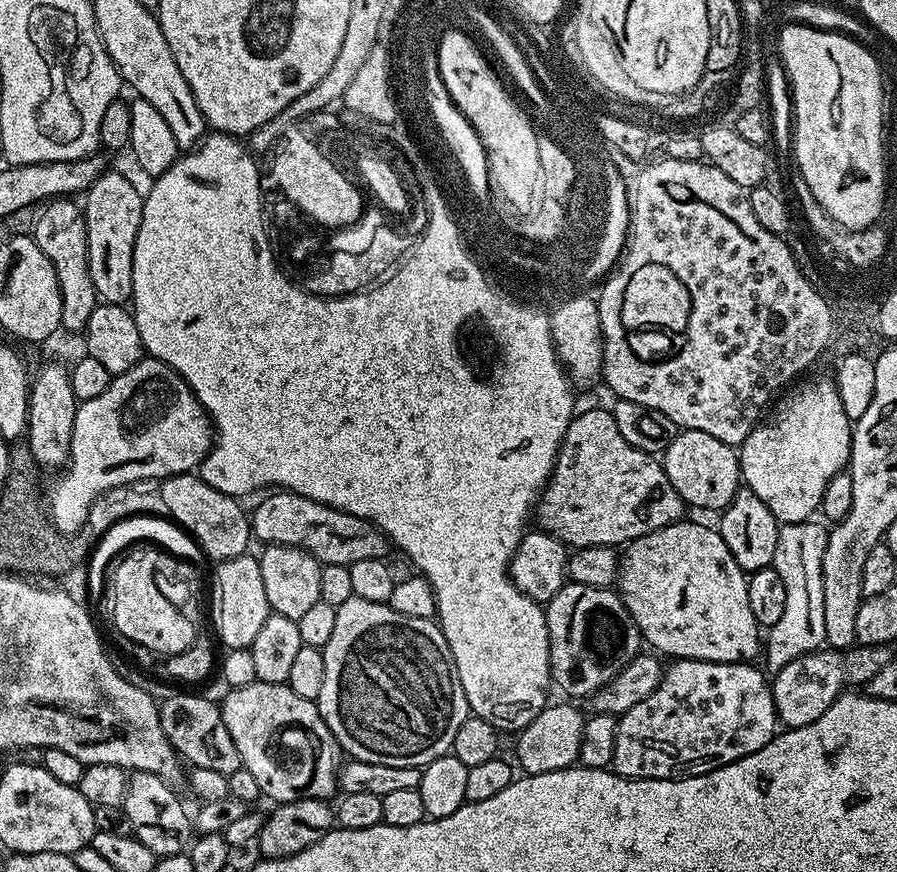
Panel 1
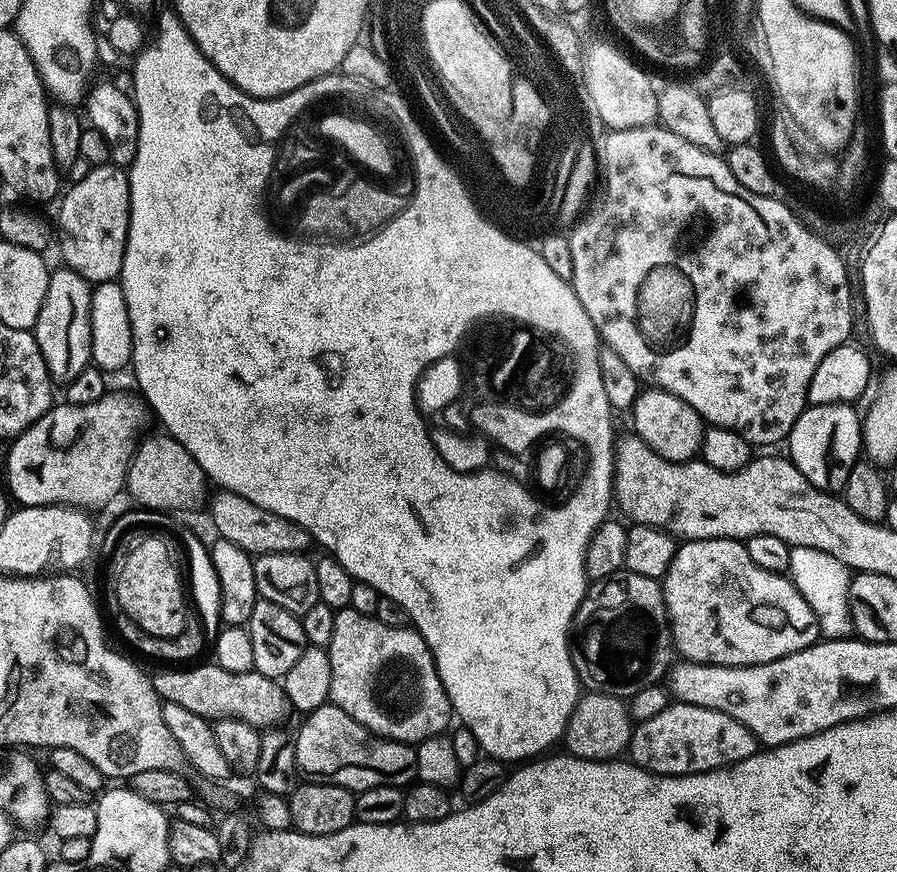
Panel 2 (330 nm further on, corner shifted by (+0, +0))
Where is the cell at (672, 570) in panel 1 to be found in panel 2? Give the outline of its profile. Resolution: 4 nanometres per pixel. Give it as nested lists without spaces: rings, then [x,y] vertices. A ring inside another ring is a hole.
[[[690,540],[681,543],[676,549],[676,556],[670,562],[668,573],[662,578],[662,587],[664,589],[664,604],[668,608],[668,622],[672,625],[672,643],[675,651],[680,652],[685,661],[694,664],[717,664],[727,668],[749,668],[751,664],[765,664],[774,662],[783,656],[794,654],[798,650],[808,648],[821,639],[820,627],[816,621],[814,610],[802,598],[802,594],[796,589],[795,584],[787,575],[762,570],[754,558],[750,558],[747,547],[738,540]]]

